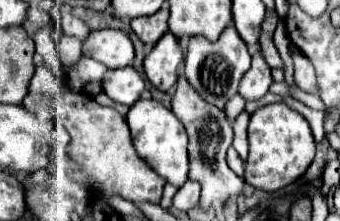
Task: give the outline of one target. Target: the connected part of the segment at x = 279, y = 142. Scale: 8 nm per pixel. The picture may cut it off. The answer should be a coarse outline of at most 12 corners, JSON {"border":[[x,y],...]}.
{"border":[[286,103],[250,115],[246,183],[278,191],[314,159],[308,121]]}

